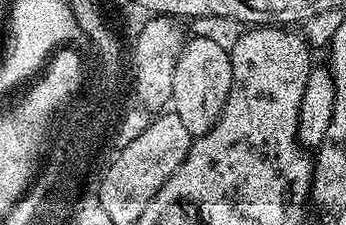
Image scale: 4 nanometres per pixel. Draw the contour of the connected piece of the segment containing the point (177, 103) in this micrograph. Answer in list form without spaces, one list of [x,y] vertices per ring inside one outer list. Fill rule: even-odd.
[[[189,38],[177,59],[172,82],[170,107],[186,125],[189,136],[206,135],[220,111],[224,108],[226,97],[232,84],[232,56],[221,49],[215,41]]]

